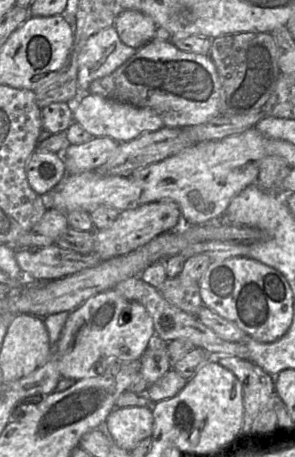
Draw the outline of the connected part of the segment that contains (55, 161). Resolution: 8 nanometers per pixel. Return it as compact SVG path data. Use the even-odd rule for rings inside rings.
M35 149L27 160L25 172L30 187L37 194L48 194L67 174L63 151L54 153Z

